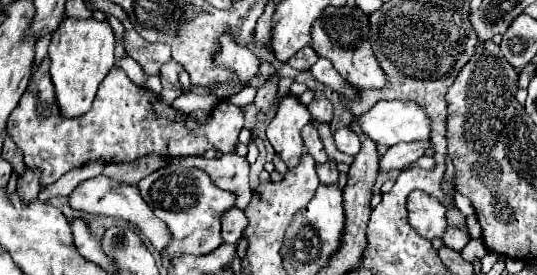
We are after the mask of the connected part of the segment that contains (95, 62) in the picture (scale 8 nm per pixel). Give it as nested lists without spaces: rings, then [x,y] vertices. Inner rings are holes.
[[[65,18],[59,24],[59,30],[55,30],[53,40],[49,44],[49,58],[51,58],[51,80],[55,86],[61,118],[77,118],[91,108],[99,84],[107,76],[107,72],[115,66],[113,48],[115,36],[109,22],[99,22],[95,18],[89,20]]]

